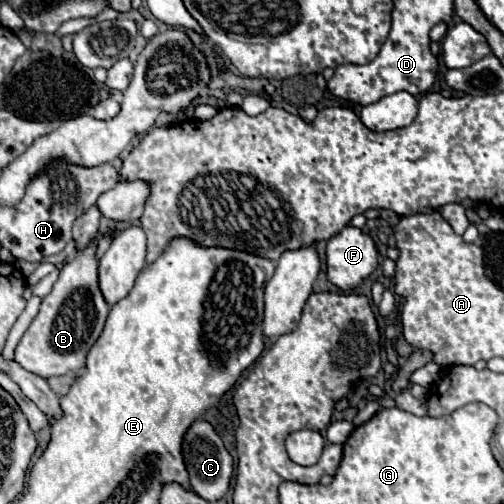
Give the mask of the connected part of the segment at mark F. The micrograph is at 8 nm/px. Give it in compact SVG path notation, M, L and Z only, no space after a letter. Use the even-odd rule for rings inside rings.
M346 226L326 244L328 280L340 290L356 288L378 266L374 240L356 226Z

